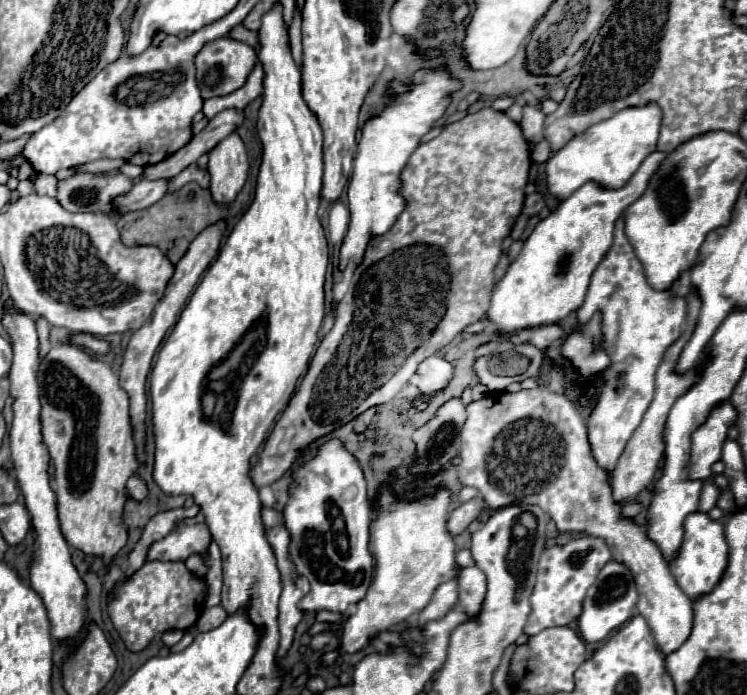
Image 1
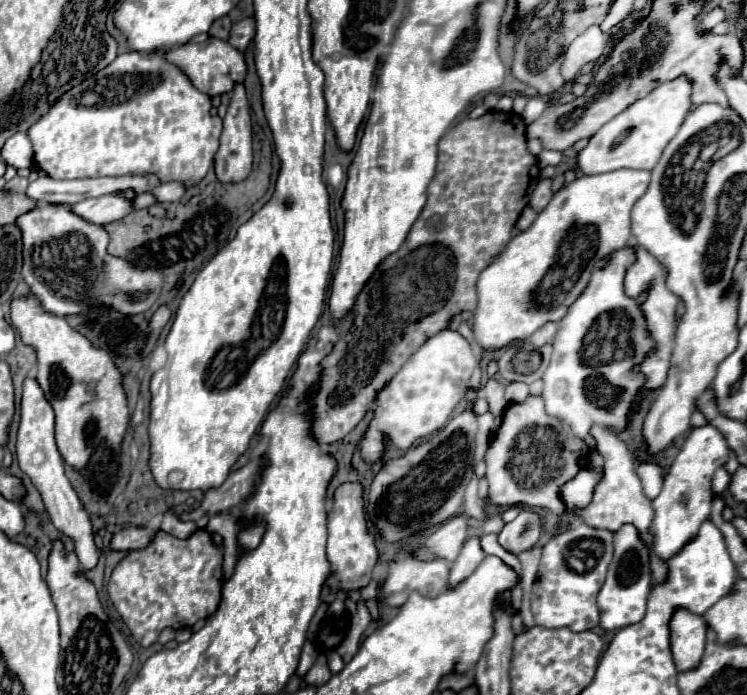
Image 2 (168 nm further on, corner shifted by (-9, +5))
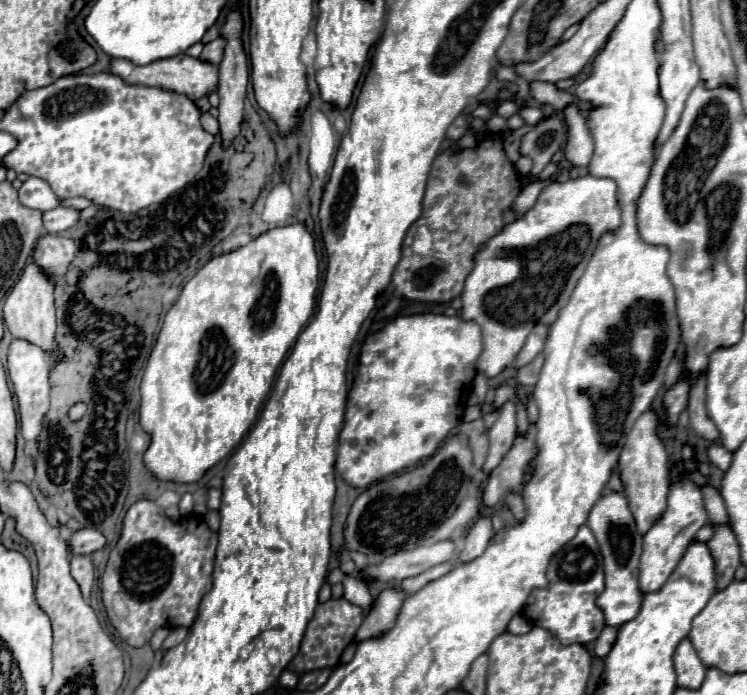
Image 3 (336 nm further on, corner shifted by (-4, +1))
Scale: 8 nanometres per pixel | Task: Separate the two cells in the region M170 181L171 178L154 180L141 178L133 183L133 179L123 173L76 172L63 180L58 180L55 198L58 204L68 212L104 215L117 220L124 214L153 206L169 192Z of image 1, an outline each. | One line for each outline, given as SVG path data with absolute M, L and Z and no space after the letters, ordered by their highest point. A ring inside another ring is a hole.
M76 172L63 180L58 180L55 198L58 204L68 212L104 215L117 220L121 219L124 213L115 205L116 199L128 195L133 186L133 179L123 173Z
M141 178L134 183L128 195L116 199L115 205L122 213L132 213L153 206L169 192L171 178L149 180Z

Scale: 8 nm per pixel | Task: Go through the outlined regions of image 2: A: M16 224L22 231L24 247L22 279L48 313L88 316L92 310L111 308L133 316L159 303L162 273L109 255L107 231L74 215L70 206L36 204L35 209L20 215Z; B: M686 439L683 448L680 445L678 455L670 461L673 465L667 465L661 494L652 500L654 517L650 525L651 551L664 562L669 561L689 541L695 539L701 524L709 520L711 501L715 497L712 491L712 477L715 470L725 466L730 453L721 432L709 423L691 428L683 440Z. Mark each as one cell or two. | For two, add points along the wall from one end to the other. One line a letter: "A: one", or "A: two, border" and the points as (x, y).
A: one
B: one

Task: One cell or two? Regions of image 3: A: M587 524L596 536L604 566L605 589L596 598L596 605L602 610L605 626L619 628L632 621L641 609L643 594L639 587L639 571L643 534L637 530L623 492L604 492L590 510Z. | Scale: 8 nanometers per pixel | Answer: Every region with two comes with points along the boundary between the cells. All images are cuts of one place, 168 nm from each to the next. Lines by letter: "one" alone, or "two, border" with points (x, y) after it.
A: one

